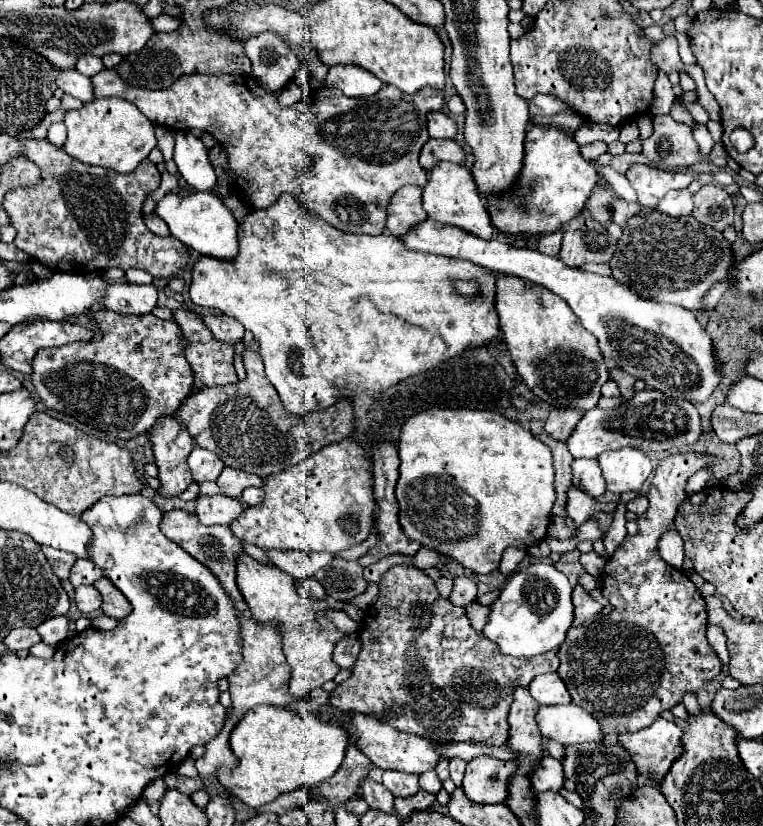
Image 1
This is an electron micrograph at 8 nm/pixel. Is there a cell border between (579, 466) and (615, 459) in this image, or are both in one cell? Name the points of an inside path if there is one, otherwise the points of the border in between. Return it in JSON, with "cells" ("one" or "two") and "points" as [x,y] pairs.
{"cells":"two","points":[[597,459],[602,471],[602,476],[604,477],[606,483],[607,490]]}

